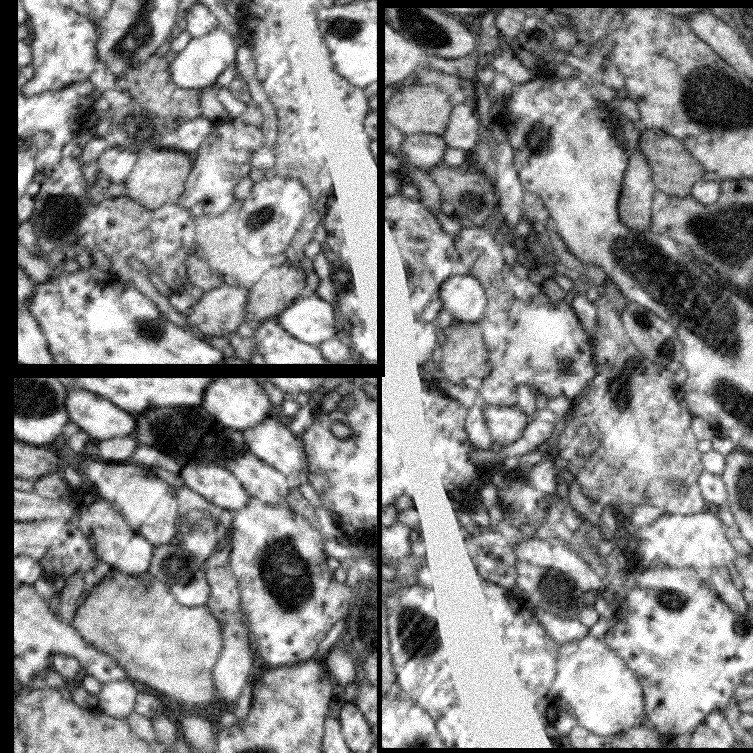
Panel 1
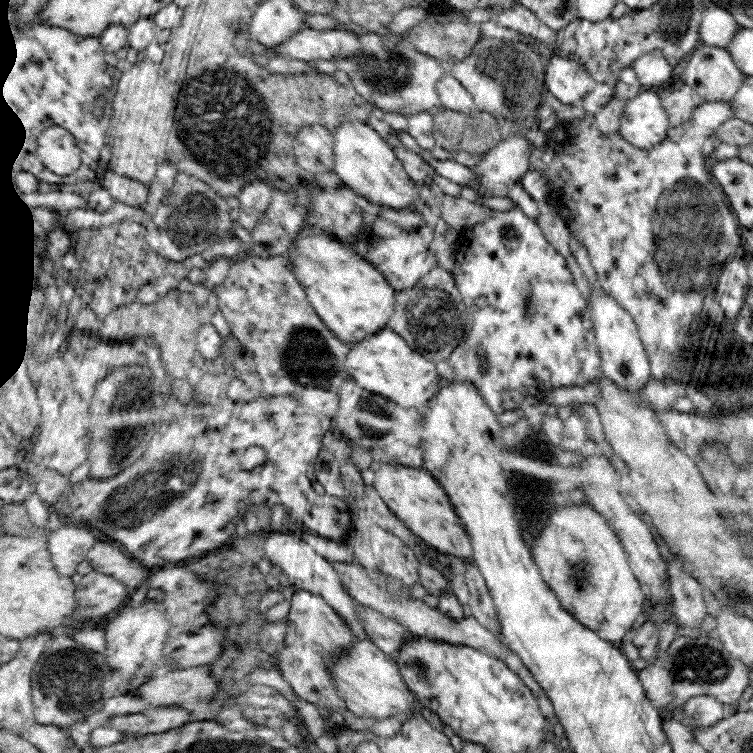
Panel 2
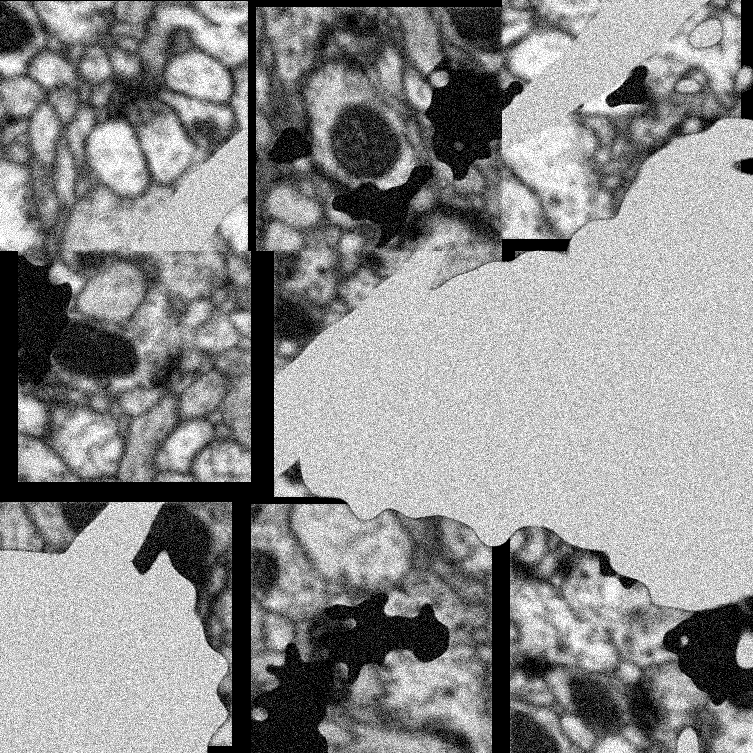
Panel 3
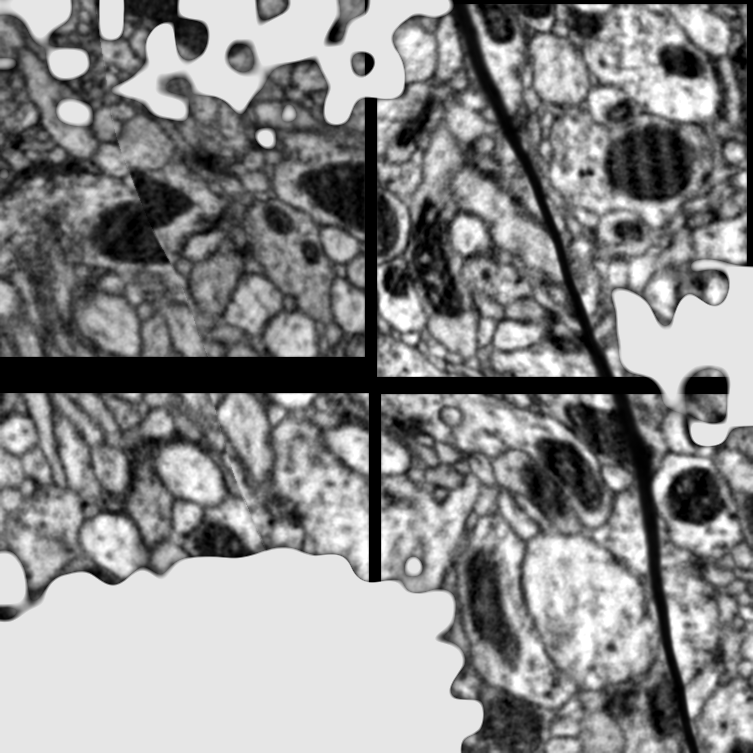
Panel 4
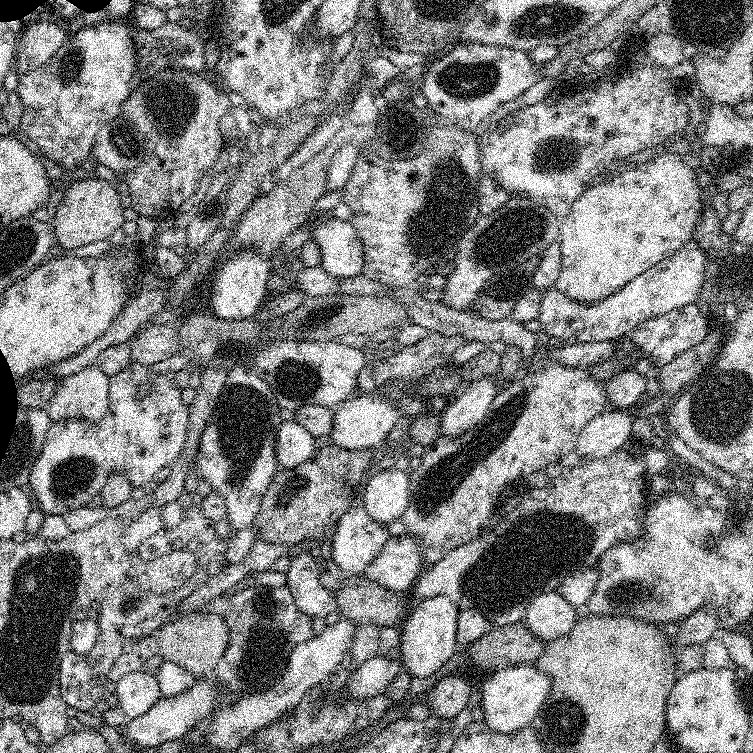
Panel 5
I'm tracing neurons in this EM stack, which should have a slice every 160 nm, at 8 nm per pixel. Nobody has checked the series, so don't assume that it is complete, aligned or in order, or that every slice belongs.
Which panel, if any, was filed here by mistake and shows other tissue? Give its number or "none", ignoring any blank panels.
2

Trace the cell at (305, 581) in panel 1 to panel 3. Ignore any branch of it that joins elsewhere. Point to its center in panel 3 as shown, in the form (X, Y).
(536, 142)

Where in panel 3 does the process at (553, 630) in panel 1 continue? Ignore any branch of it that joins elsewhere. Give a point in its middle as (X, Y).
(571, 726)

